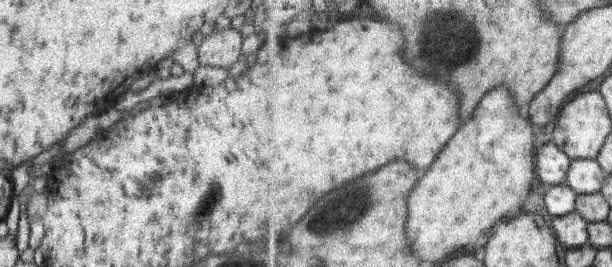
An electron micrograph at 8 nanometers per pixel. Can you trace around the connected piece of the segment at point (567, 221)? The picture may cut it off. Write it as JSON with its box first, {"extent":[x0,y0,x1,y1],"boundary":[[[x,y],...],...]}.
{"extent":[553,211,592,248],"boundary":[[[578,211],[566,216],[556,216],[553,222],[553,227],[559,235],[560,241],[570,248],[591,244],[590,227],[592,223]]]}

